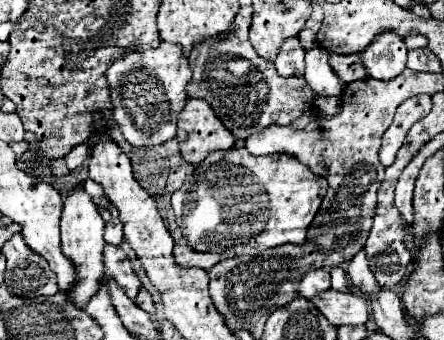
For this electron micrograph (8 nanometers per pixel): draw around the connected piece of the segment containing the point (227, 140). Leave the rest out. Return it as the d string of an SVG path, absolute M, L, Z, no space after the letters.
M189 99L185 103L177 119L177 139L181 157L193 165L199 165L213 151L235 145L233 135L221 125L205 99Z

